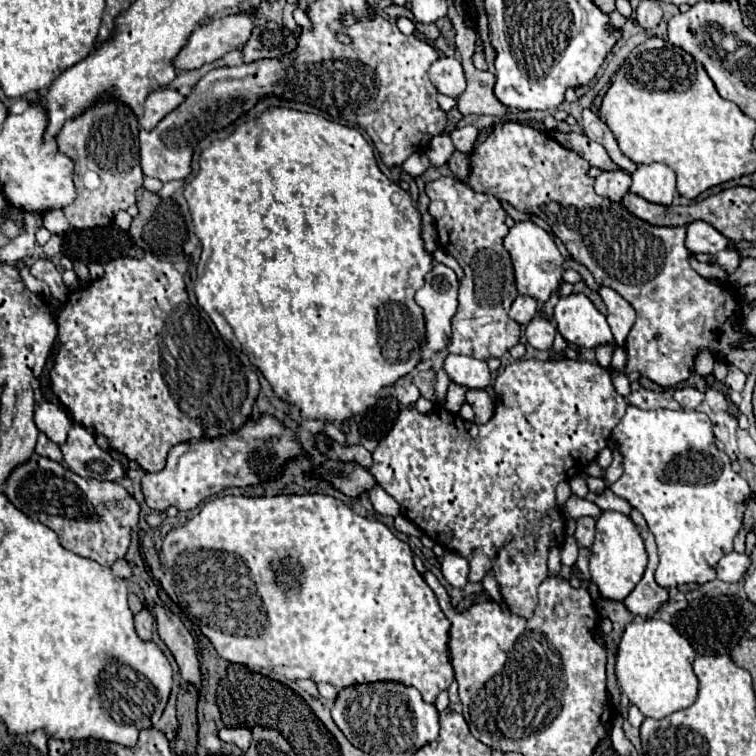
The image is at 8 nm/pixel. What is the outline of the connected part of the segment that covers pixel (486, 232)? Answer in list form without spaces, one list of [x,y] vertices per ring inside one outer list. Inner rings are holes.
[[[441,176],[429,182],[425,192],[431,200],[429,214],[435,218],[439,246],[463,268],[463,278],[459,278],[459,310],[451,320],[453,334],[447,352],[485,362],[489,358],[501,358],[519,342],[521,334],[519,324],[509,318],[509,308],[517,298],[517,286],[511,256],[503,248],[503,238],[509,232],[505,226],[507,214],[495,196],[475,192],[457,176]]]

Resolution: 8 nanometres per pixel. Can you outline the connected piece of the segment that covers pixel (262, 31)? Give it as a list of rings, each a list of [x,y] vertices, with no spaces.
[[[265,22],[253,30],[247,46],[243,48],[243,60],[255,62],[261,58],[287,56],[295,48],[297,48],[297,36],[293,32],[275,22]]]

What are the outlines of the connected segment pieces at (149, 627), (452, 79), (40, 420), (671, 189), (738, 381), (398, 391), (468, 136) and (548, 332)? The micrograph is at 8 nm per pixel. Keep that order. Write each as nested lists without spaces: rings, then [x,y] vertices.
[[[143,608],[139,614],[135,614],[135,630],[141,636],[141,640],[151,640],[153,636],[153,616]]]
[[[439,58],[431,68],[429,68],[429,76],[433,86],[437,88],[437,92],[451,96],[451,98],[459,98],[465,92],[465,74],[463,74],[463,66],[457,58]]]
[[[45,402],[45,404],[37,406],[37,410],[35,410],[35,424],[55,444],[63,444],[65,438],[67,438],[69,428],[73,426],[71,418],[59,406],[55,406],[51,402]]]
[[[649,164],[639,166],[633,174],[631,192],[661,206],[671,206],[677,188],[675,188],[675,172],[665,164]]]
[[[729,366],[729,374],[727,374],[725,384],[727,384],[729,388],[733,388],[733,390],[741,392],[741,390],[743,390],[743,386],[745,386],[745,374],[743,374],[739,368]]]
[[[397,382],[395,384],[395,396],[403,406],[409,406],[409,404],[415,404],[421,394],[419,394],[417,386],[413,386],[411,382]]]
[[[465,126],[465,128],[457,128],[457,130],[451,132],[453,144],[461,152],[471,152],[477,136],[479,136],[479,130],[475,126]]]
[[[535,316],[529,326],[527,326],[527,342],[537,348],[537,350],[549,350],[553,346],[553,340],[555,340],[555,334],[557,334],[557,328],[551,320],[547,318],[541,318],[541,316]]]

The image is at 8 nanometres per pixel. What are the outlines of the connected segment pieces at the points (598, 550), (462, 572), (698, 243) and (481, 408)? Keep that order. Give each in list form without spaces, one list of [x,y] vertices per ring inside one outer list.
[[[601,512],[595,524],[595,542],[591,546],[591,578],[599,586],[599,592],[603,598],[609,600],[625,600],[629,592],[637,586],[637,580],[641,580],[647,564],[647,552],[641,540],[641,534],[637,526],[631,522],[627,514],[621,512]]]
[[[445,552],[443,560],[441,560],[441,572],[445,576],[445,580],[453,586],[453,588],[463,588],[467,584],[467,574],[469,574],[469,564],[465,558],[461,558],[455,552]]]
[[[697,220],[697,222],[691,222],[687,226],[685,246],[693,254],[699,254],[699,252],[715,254],[719,250],[725,250],[729,246],[729,240],[721,232],[717,232],[711,224],[707,224],[703,220]]]
[[[469,390],[465,394],[465,402],[473,408],[475,412],[475,422],[485,424],[491,414],[493,414],[493,400],[485,390]]]

